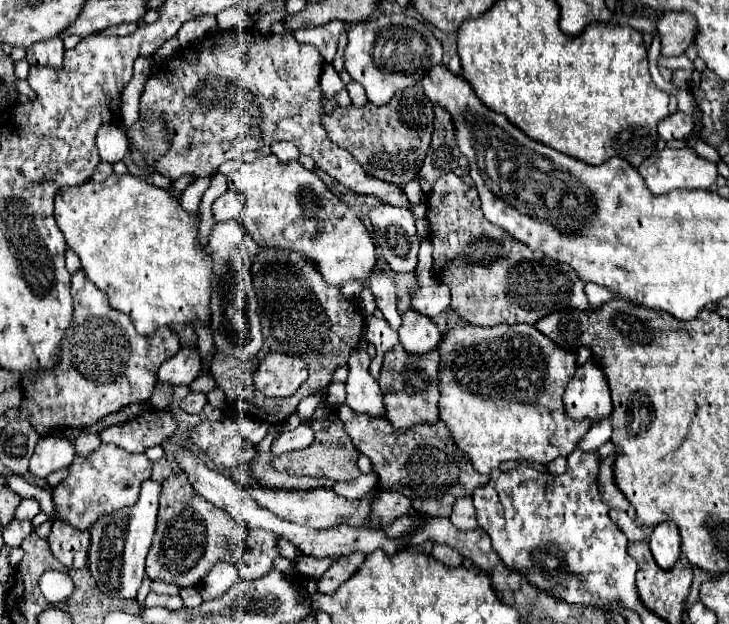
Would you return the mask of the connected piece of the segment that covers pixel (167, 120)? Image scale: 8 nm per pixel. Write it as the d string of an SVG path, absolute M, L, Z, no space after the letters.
M248 30L212 34L210 38L186 48L184 52L150 74L140 96L140 118L150 122L164 120L166 138L170 142L168 152L154 164L156 172L170 180L176 180L182 174L212 176L222 162L236 160L248 150L260 150L262 146L270 146L272 142L288 140L294 142L302 154L310 156L318 168L328 172L336 182L344 184L354 194L372 194L386 204L408 210L412 208L412 202L406 198L402 186L378 180L372 174L364 172L364 168L348 150L340 148L328 138L322 124L326 112L320 90L320 74L326 60L318 52L318 48L310 44L298 44L292 34L276 36Z

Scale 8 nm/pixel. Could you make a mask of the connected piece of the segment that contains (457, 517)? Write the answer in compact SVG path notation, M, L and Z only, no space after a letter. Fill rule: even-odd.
M460 498L450 514L450 522L460 528L460 530L474 530L476 524L476 514L472 506L472 498Z

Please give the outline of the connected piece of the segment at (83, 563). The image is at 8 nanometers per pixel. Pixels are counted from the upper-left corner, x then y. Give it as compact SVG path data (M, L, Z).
M52 522L52 532L48 536L52 554L66 568L82 570L88 568L88 548L90 534L68 526L66 522Z

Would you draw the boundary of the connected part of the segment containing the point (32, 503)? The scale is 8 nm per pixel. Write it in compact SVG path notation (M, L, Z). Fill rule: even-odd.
M28 498L28 500L20 502L20 506L16 510L16 518L18 520L32 520L38 512L40 512L40 504L34 498Z

